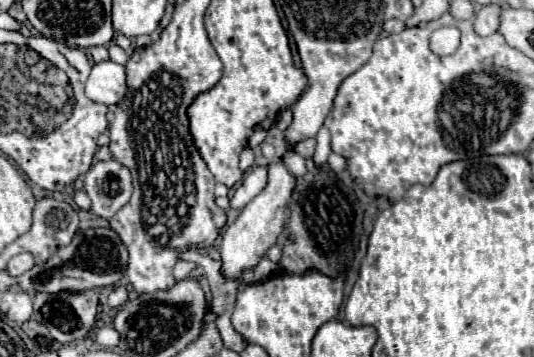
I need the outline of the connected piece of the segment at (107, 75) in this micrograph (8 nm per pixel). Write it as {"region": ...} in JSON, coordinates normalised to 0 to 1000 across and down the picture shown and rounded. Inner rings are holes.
{"region":[[[208,168],[174,185],[159,241],[159,269],[167,280],[197,297],[219,297],[230,280],[234,258],[238,258],[234,185],[215,179]]]}

